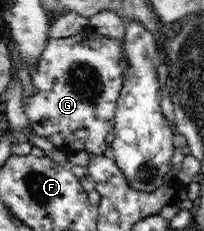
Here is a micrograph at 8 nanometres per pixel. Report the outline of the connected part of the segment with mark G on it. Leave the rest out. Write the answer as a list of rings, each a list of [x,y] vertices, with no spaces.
[[[90,27],[82,33],[66,38],[50,38],[40,55],[40,59],[30,67],[29,75],[34,84],[34,95],[22,99],[22,108],[26,113],[33,133],[47,137],[56,149],[68,155],[94,153],[109,154],[110,145],[106,144],[106,135],[113,129],[115,107],[123,84],[123,73],[128,67],[123,42],[99,34]]]

